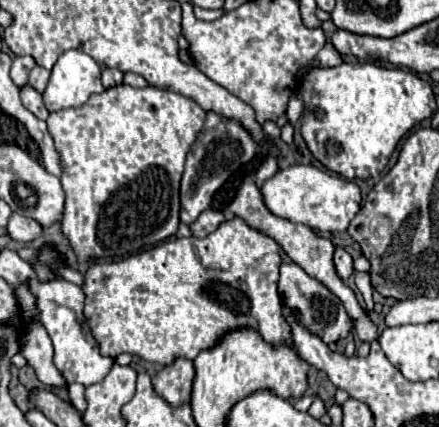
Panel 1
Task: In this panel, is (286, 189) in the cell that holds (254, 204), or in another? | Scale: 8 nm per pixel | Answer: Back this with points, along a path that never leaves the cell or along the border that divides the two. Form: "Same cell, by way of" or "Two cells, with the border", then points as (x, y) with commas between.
Two cells, with the border (260, 187), (260, 192), (262, 192), (264, 202), (270, 209), (270, 212), (290, 220), (290, 222), (305, 224), (312, 228), (313, 231), (320, 233)

